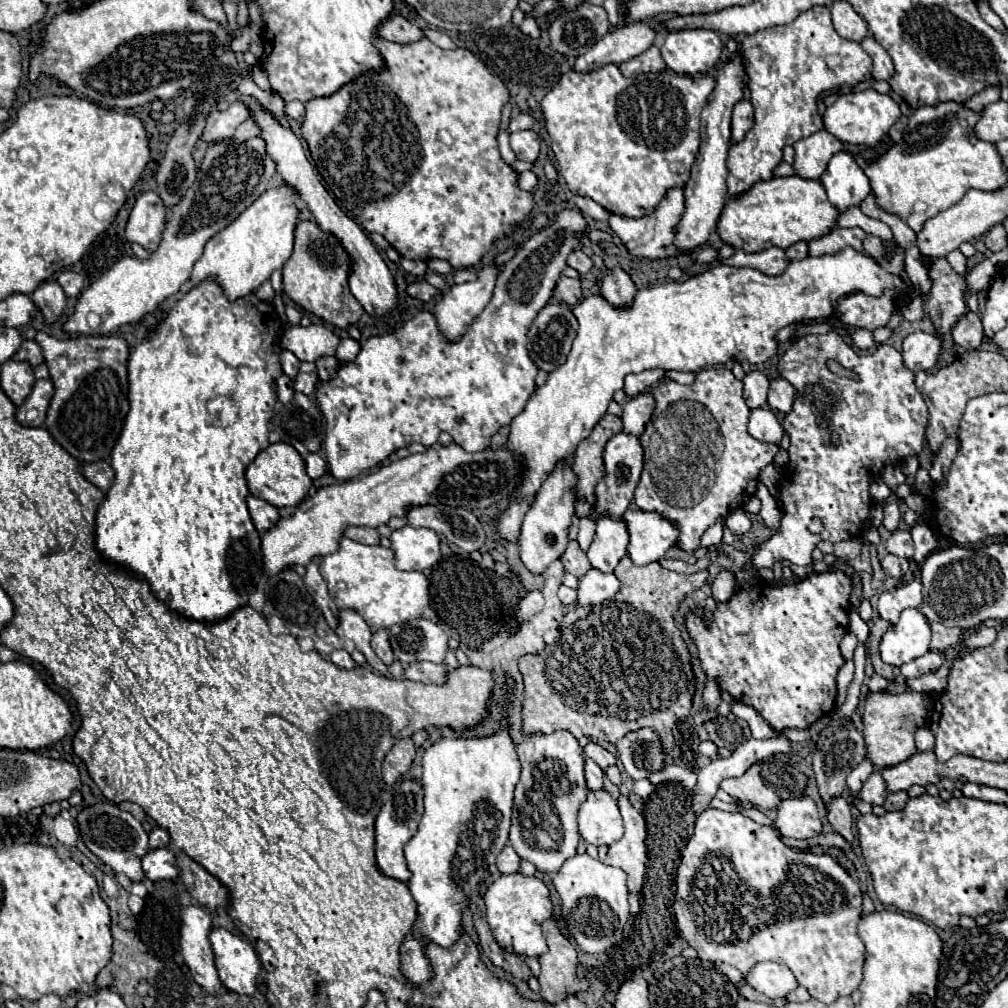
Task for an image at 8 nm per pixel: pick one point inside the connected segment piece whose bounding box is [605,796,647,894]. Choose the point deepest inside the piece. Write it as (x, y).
(630, 854)

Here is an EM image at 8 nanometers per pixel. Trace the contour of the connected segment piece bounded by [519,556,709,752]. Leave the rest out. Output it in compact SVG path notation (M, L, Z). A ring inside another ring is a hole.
M625 556L615 568L615 576L621 582L621 590L607 600L607 604L597 604L595 608L569 608L565 618L575 618L575 622L563 622L563 638L547 646L543 656L529 654L519 660L519 670L525 682L523 730L531 734L569 730L575 738L587 736L589 740L617 744L627 732L651 728L657 734L663 752L671 752L675 748L671 728L689 714L695 692L689 652L675 628L673 614L685 594L701 588L709 574L707 570L677 574L665 570L659 562L633 566L629 556Z

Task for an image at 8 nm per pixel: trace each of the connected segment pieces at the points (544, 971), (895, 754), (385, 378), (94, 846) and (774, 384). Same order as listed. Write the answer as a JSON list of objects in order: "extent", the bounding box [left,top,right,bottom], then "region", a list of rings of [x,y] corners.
[{"extent":[537,920,589,1004],"region":[[[553,920],[543,922],[543,934],[549,950],[537,958],[541,964],[541,974],[537,978],[541,986],[539,994],[545,1002],[557,1004],[579,990],[587,990],[589,984],[585,978],[577,978],[577,952]]]},{"extent":[863,692,933,768],"region":[[[871,692],[867,694],[867,704],[863,712],[863,736],[867,744],[867,754],[877,768],[895,766],[917,752],[915,746],[915,730],[925,726],[929,720],[929,712],[933,710],[933,700],[919,692]]]},{"extent":[317,210,587,480],"region":[[[563,210],[557,214],[555,220],[551,220],[549,226],[545,226],[541,232],[533,234],[525,244],[519,246],[517,254],[503,266],[503,270],[499,272],[499,278],[497,278],[497,284],[495,284],[495,290],[493,290],[493,298],[491,302],[485,306],[485,310],[467,326],[465,334],[459,338],[459,340],[447,340],[441,330],[437,328],[437,318],[433,316],[433,312],[429,310],[421,310],[417,312],[413,318],[409,318],[401,328],[397,328],[395,332],[389,332],[385,336],[371,336],[367,338],[363,344],[361,344],[361,352],[357,354],[357,358],[353,362],[345,362],[339,366],[337,370],[337,378],[331,378],[329,382],[319,382],[317,386],[317,404],[327,420],[327,428],[325,428],[325,442],[323,442],[323,448],[325,448],[325,454],[327,454],[327,464],[329,464],[329,470],[331,474],[337,478],[337,480],[349,480],[349,478],[355,478],[359,474],[363,474],[365,470],[369,468],[375,468],[379,466],[383,460],[387,460],[393,452],[397,452],[399,448],[409,448],[413,442],[419,442],[427,448],[435,446],[437,440],[439,440],[439,434],[441,432],[449,432],[453,436],[453,440],[465,450],[465,452],[481,452],[487,448],[489,440],[493,434],[497,434],[503,426],[511,424],[511,420],[523,412],[527,400],[531,398],[531,394],[535,392],[535,374],[537,374],[537,366],[531,362],[529,358],[529,352],[527,352],[527,330],[531,326],[531,322],[535,320],[535,316],[539,314],[539,310],[551,300],[551,294],[553,294],[553,288],[555,288],[555,282],[559,280],[561,272],[567,268],[567,256],[579,248],[579,240],[587,234],[587,220],[585,216],[581,214],[581,210]]]},{"extent":[77,802,149,882],"region":[[[97,802],[93,806],[87,806],[77,816],[77,828],[85,842],[85,846],[107,866],[113,868],[113,872],[123,872],[133,882],[143,880],[143,870],[139,860],[145,856],[149,844],[147,844],[147,832],[143,830],[141,822],[135,820],[129,812],[119,810],[111,802]]]},{"extent":[767,378,795,414],"region":[[[783,378],[771,380],[767,402],[773,410],[789,414],[791,406],[793,406],[793,400],[795,400],[795,390],[791,388],[791,384],[787,384],[787,380],[783,380]]]}]

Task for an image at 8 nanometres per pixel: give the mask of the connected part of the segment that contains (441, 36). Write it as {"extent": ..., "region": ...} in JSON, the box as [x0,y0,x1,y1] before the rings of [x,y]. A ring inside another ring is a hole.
{"extent":[423,28,457,50],"region":[[[423,28],[423,34],[425,34],[433,44],[437,44],[437,46],[439,46],[439,48],[443,48],[443,50],[455,50],[455,48],[457,48],[457,46],[455,46],[455,42],[453,42],[445,32]]]}

